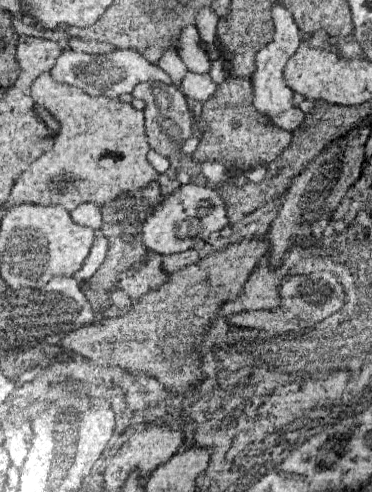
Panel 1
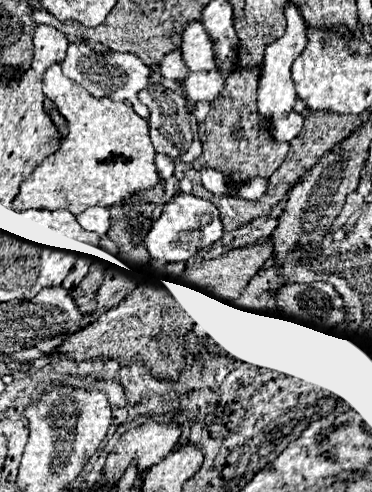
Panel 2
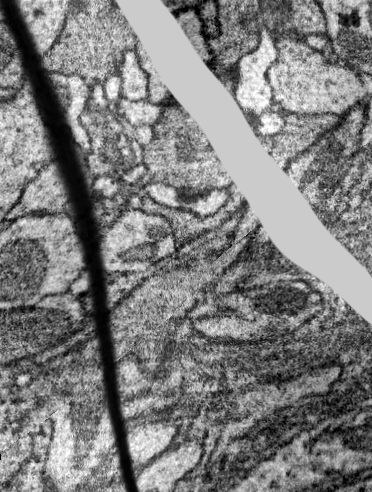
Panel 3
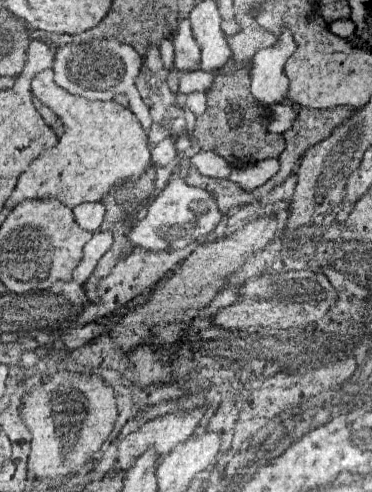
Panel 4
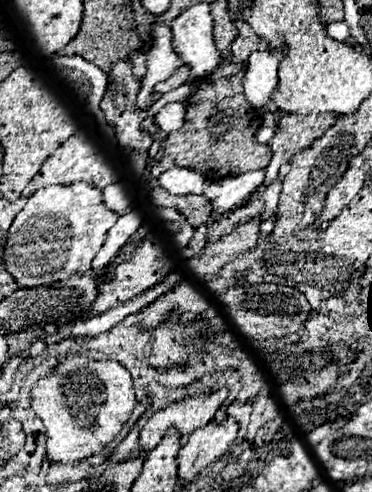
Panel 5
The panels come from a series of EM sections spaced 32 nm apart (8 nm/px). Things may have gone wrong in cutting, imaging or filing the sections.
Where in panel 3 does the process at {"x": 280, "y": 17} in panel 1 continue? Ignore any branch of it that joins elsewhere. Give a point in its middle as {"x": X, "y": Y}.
{"x": 254, "y": 95}

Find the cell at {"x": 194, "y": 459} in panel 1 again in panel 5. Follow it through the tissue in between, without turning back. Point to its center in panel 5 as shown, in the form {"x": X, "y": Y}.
{"x": 205, "y": 445}

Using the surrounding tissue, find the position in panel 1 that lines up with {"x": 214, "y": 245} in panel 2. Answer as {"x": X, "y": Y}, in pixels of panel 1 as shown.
{"x": 213, "y": 235}

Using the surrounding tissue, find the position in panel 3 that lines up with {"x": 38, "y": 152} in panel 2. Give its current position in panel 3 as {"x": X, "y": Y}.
{"x": 42, "y": 157}

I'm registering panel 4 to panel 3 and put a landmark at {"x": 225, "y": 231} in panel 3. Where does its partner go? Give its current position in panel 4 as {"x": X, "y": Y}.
{"x": 278, "y": 199}

